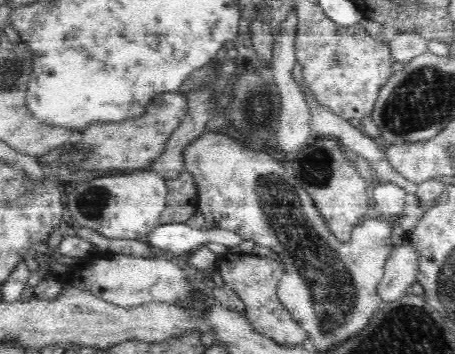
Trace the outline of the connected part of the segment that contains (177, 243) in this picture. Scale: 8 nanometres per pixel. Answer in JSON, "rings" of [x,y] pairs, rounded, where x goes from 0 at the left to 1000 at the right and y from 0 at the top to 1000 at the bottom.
{"rings":[[[407,627],[347,633],[325,661],[325,689],[354,715],[376,709],[385,720],[424,712],[435,695],[475,686],[508,701],[525,695],[534,675],[508,650],[468,641],[429,647]]]}

